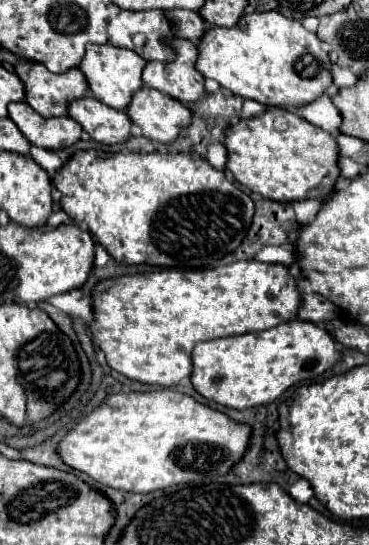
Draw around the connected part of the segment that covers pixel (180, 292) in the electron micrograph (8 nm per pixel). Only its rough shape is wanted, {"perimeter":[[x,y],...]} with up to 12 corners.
{"perimeter":[[280,264],[106,278],[92,344],[174,386],[196,342],[296,318]]}

